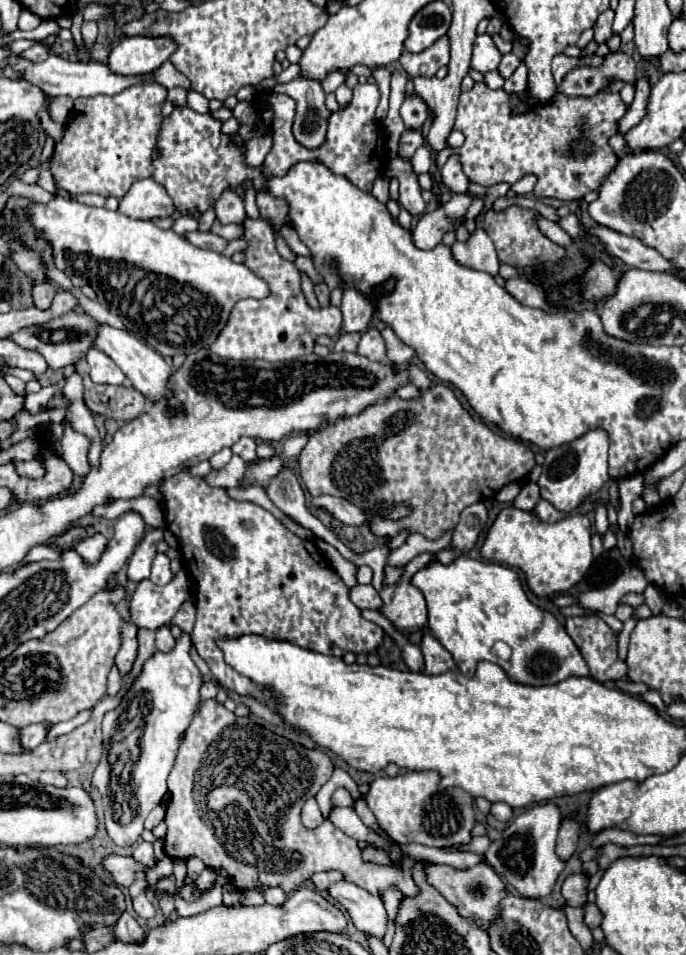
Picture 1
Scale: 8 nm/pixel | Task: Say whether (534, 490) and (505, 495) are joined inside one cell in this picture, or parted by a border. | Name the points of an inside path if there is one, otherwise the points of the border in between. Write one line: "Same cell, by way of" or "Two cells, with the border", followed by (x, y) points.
Two cells, with the border (513, 503), (514, 499), (518, 496), (518, 493), (520, 493), (520, 489), (523, 487), (524, 482)

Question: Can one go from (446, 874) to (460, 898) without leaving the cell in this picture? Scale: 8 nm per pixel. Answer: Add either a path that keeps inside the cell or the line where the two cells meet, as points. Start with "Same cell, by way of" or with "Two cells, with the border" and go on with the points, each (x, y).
Same cell, by way of (461, 896)

